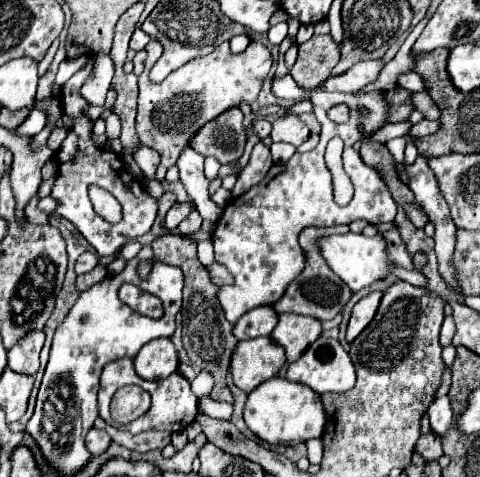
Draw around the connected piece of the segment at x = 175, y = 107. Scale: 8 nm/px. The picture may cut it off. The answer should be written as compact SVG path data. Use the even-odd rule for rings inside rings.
M151 41L145 49L149 55L143 73L139 75L137 135L141 145L147 145L161 153L157 179L163 181L165 171L177 163L183 149L189 147L191 135L195 135L195 131L199 131L203 123L217 119L223 111L231 107L239 107L241 101L253 103L257 99L261 85L273 65L273 57L271 51L259 41L251 41L251 45L239 55L231 53L229 43L221 43L213 53L189 61L187 65L173 71L165 81L155 85L147 79L147 73L157 57L161 57L161 43Z

